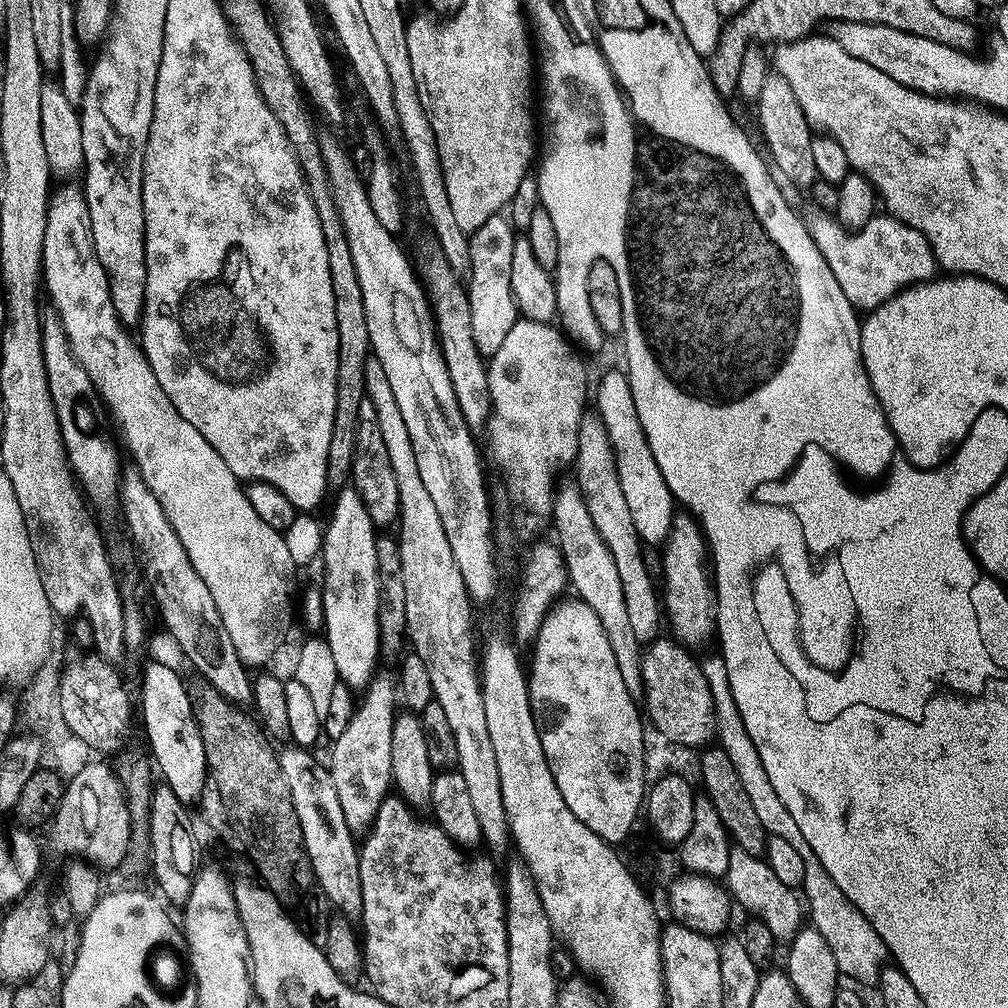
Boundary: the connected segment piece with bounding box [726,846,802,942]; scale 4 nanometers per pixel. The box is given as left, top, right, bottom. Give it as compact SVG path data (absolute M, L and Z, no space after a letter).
M732 846L728 850L728 871L726 887L731 899L750 912L755 919L769 927L776 942L789 942L795 938L802 927L802 900L793 889L788 888L778 879L778 874L768 865L767 859L750 854L746 850Z

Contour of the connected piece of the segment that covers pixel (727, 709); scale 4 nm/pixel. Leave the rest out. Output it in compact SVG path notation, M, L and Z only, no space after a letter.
M719 659L703 661L702 669L708 683L708 696L716 711L715 739L718 741L719 748L726 750L730 763L734 765L734 771L738 774L739 781L742 782L742 790L746 790L746 795L750 798L754 811L758 813L758 819L762 822L765 833L768 836L786 838L786 842L790 842L790 846L794 846L794 850L802 854L802 866L804 867L802 900L806 905L807 915L808 912L812 915L811 927L816 928L818 933L826 938L826 943L830 946L831 953L834 954L840 974L845 977L846 975L853 976L854 979L861 980L864 984L875 985L886 960L886 949L882 938L874 930L874 926L870 926L870 922L866 922L861 912L848 901L846 894L842 894L842 890L834 886L829 875L822 870L818 862L818 854L810 850L806 838L802 838L802 830L798 830L794 818L790 818L790 810L786 810L786 806L782 806L782 798L774 794L774 786L770 786L770 778L766 778L762 758L758 758L758 750L754 750L754 742L750 742L750 734L746 734L742 716L738 714L738 708L734 706L734 696L730 694L728 675L723 663Z

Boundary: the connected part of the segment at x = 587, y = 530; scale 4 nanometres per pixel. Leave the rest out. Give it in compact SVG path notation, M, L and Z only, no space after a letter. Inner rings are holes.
M575 485L564 486L555 493L550 517L554 520L554 537L557 548L563 555L564 565L567 567L569 583L575 595L586 602L595 612L606 636L614 656L618 661L618 668L622 673L622 682L633 699L643 695L640 668L640 642L634 638L630 618L627 617L626 600L622 593L618 570L614 565L613 556L608 547L602 542L601 536L594 530L590 521L589 511Z

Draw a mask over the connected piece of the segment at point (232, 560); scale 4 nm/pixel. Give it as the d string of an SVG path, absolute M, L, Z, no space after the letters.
M72 182L65 184L68 185L58 186L49 197L43 234L42 276L51 307L60 313L74 358L93 380L103 407L112 411L120 427L120 436L132 455L131 463L142 474L146 486L150 486L154 498L158 498L162 510L166 510L166 518L170 518L174 534L178 534L182 546L186 546L186 554L194 570L198 570L202 582L210 586L214 606L218 606L222 626L226 634L230 634L234 650L245 665L264 664L275 654L276 647L288 632L288 623L292 620L292 596L288 587L292 584L292 571L296 572L298 567L286 550L283 531L258 518L254 506L250 506L248 501L245 485L232 473L230 466L222 462L218 450L214 450L214 446L210 446L210 442L206 442L206 438L202 438L202 434L198 434L198 430L194 430L194 426L174 410L162 386L158 386L158 378L154 378L154 370L150 370L143 351L137 345L135 348L131 338L124 333L127 331L112 309L108 279L93 248L92 231L88 227L89 206L84 191Z

